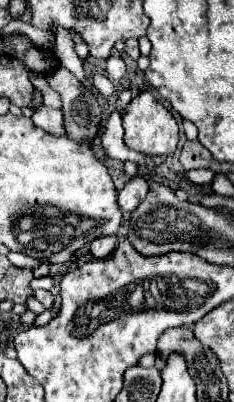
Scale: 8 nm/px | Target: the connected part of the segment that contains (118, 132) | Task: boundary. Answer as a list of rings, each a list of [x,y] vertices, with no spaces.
[[[111,112],[107,122],[105,122],[105,130],[101,134],[101,144],[105,148],[105,152],[111,156],[111,158],[117,158],[117,160],[131,160],[131,162],[145,162],[147,166],[151,166],[151,170],[155,172],[155,164],[151,162],[149,156],[143,156],[131,148],[125,146],[123,142],[123,126],[121,126],[121,114],[119,112]]]

